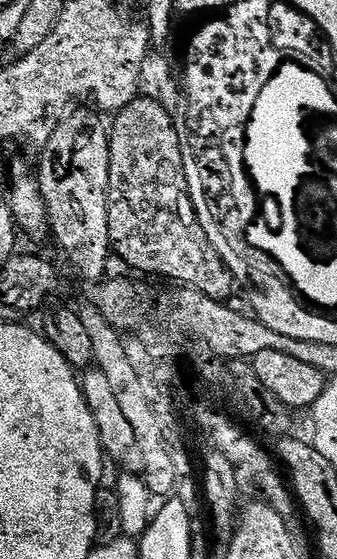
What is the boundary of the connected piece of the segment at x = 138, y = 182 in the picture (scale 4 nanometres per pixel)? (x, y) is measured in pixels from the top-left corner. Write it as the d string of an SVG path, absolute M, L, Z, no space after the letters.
M141 95L130 106L126 106L122 111L115 113L113 124L110 124L110 135L108 145L110 146L110 186L108 187L108 243L111 251L117 256L120 255L132 268L137 268L140 272L154 272L158 276L165 276L168 282L179 282L181 285L196 288L202 294L221 302L227 301L228 295L232 292L232 276L234 272L224 261L220 254L220 249L214 243L213 237L204 232L201 220L197 216L197 205L192 199L192 193L188 190L188 169L186 167L186 148L180 145L181 129L173 122L165 109L156 101Z

